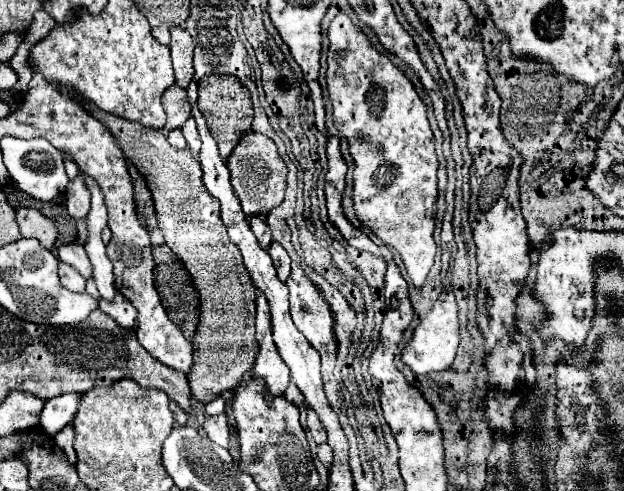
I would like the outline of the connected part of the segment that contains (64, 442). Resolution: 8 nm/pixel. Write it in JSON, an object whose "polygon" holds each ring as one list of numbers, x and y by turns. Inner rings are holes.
{"polygon":[[72,422,66,424,66,426,54,436,54,440,56,440,56,444,64,450,64,454,68,456,68,460,74,464,74,462,76,462,76,454,74,454,74,448,72,448,72,444,74,444,74,426,72,426]]}

